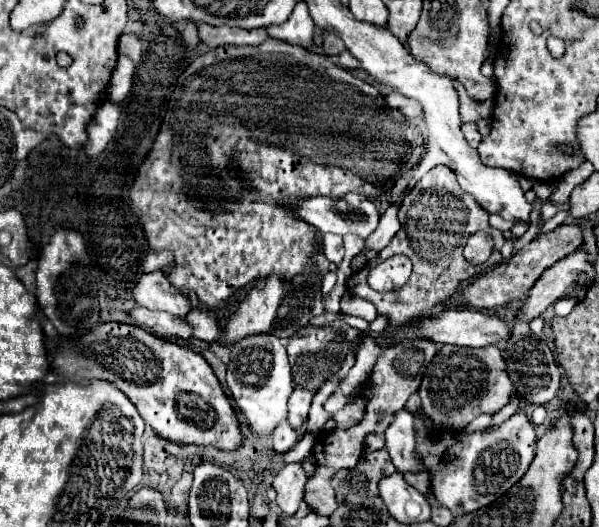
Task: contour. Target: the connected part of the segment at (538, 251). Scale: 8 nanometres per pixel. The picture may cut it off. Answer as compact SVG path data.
M561 224L547 234L537 234L525 248L515 252L509 260L501 262L499 266L487 270L485 274L477 276L473 282L463 286L451 298L453 306L467 306L467 308L475 308L475 310L491 310L497 306L507 306L507 304L519 302L521 296L523 298L527 296L527 292L531 290L531 286L537 282L537 278L543 274L545 268L549 268L551 264L555 264L563 256L575 252L575 248L579 248L581 244L583 244L583 238L581 238L579 224Z

